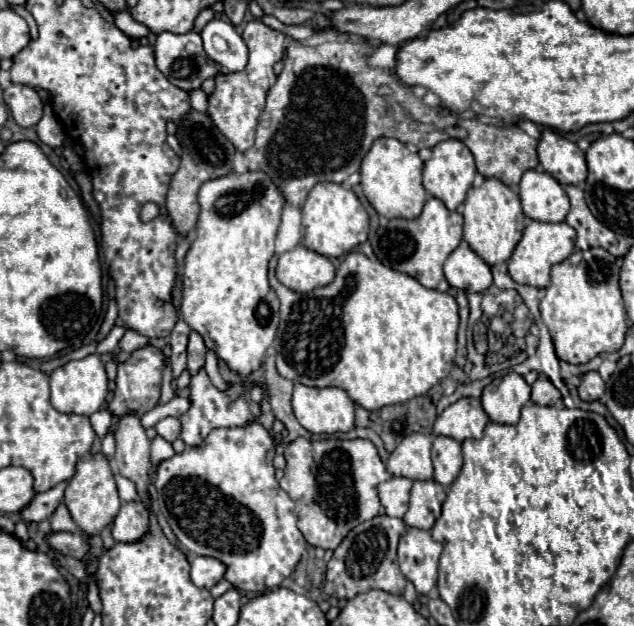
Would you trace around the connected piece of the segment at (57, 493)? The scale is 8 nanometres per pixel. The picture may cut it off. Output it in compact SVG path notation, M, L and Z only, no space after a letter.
M58 483L56 487L44 491L44 493L38 493L32 499L32 503L20 511L20 517L24 521L46 521L46 519L50 519L52 513L56 511L56 507L62 503L64 489L66 489L66 483Z

